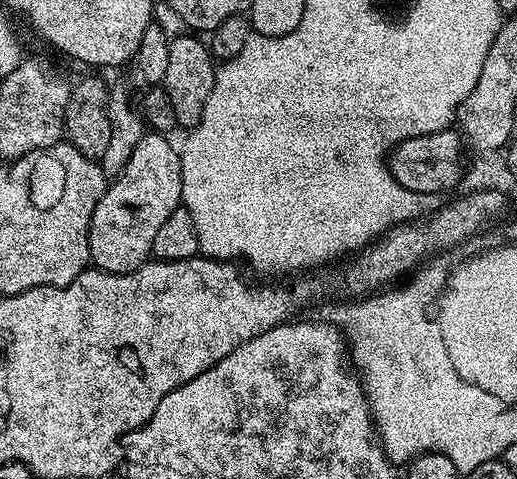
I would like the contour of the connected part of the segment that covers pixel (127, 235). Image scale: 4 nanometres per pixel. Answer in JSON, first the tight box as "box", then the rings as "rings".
{"box":[89,131,181,273],"rings":[[[154,131],[144,132],[141,143],[133,147],[133,155],[129,155],[129,163],[120,171],[118,177],[108,184],[101,195],[97,207],[93,211],[93,219],[89,227],[90,264],[105,273],[131,273],[135,269],[146,265],[152,256],[151,248],[157,230],[173,215],[173,211],[180,208],[181,195],[181,159],[180,150],[167,142],[164,134]]]}

